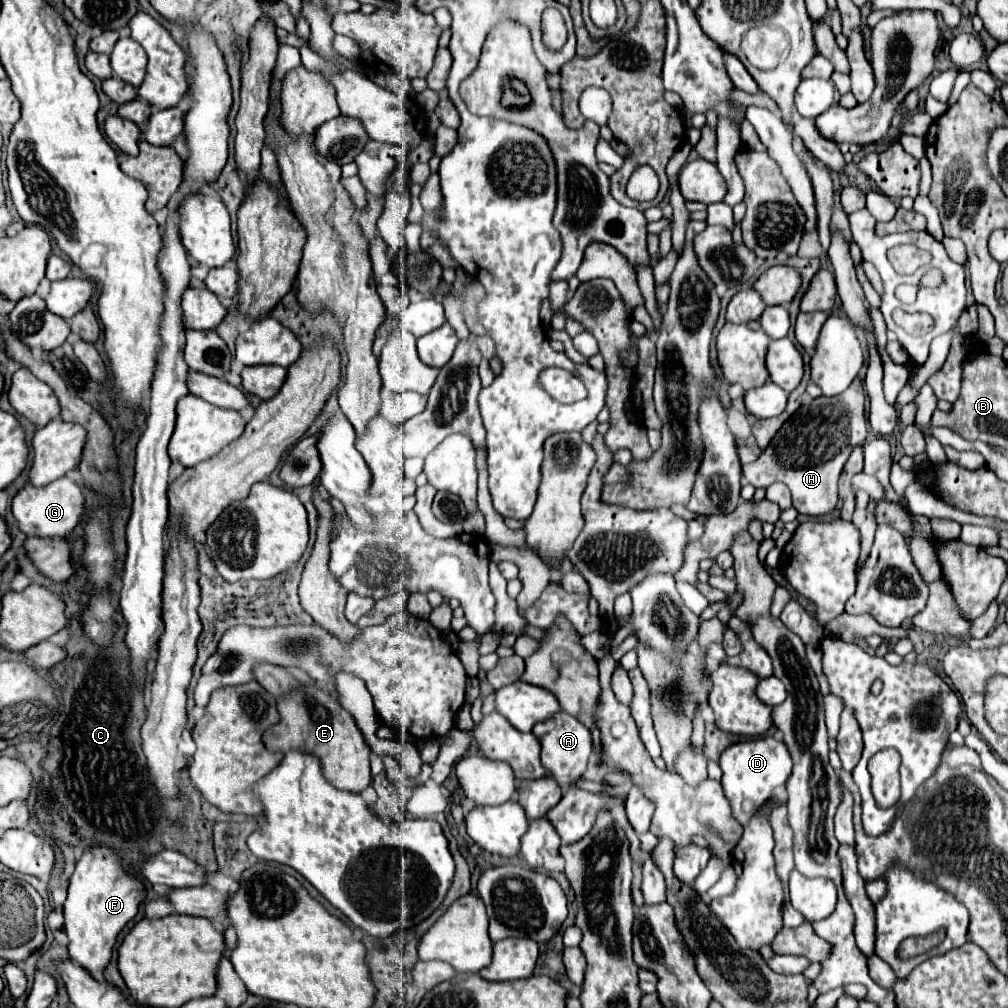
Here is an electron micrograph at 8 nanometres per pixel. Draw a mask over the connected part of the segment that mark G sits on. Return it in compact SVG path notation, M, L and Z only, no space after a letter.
M61 477L45 487L35 487L31 483L27 483L13 499L13 515L19 523L19 529L33 537L67 537L77 523L81 521L85 509L85 497L81 493L81 487L69 479L69 477Z

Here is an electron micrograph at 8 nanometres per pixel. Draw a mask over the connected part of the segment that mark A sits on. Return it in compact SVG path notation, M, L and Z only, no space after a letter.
M557 713L549 721L537 723L533 727L533 735L541 743L541 765L555 777L555 781L561 785L563 791L567 791L571 785L575 785L589 763L591 751L593 751L593 741L591 741L591 731L573 715L567 713Z

